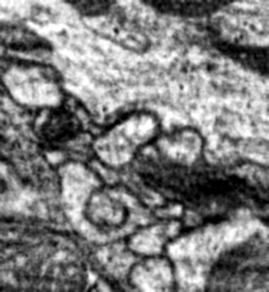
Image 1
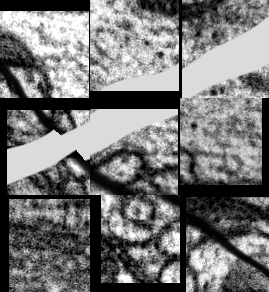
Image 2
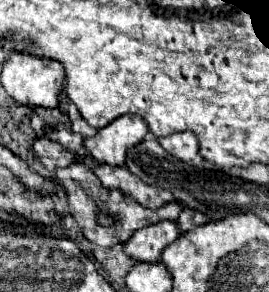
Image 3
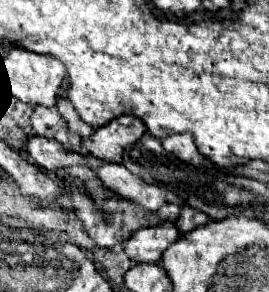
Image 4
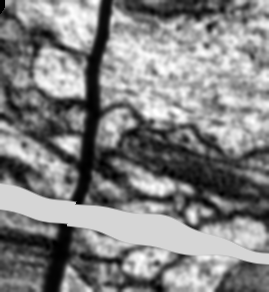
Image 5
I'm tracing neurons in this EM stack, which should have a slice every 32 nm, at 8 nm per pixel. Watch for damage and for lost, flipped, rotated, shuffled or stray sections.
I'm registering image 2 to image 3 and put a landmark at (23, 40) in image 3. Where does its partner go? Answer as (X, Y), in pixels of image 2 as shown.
(2, 42)

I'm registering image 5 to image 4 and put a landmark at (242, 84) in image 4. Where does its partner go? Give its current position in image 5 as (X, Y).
(224, 65)

